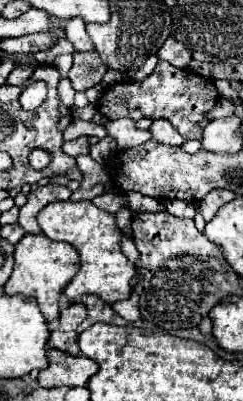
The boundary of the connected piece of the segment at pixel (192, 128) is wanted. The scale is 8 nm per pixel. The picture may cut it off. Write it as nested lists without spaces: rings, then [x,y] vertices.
[[[159,62],[157,68],[143,82],[119,82],[107,88],[103,98],[99,100],[99,112],[109,120],[131,118],[137,122],[141,118],[151,118],[151,120],[167,118],[185,140],[189,138],[199,140],[205,124],[209,122],[205,114],[217,104],[217,100],[219,94],[211,80],[175,68],[169,62]]]

